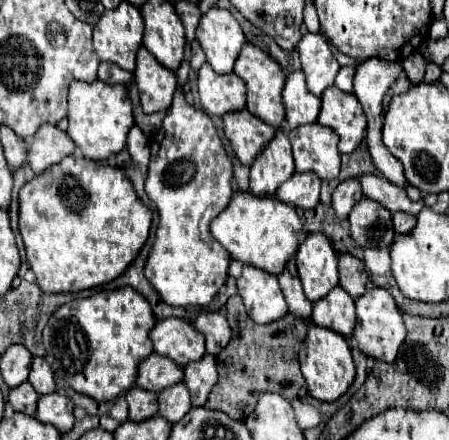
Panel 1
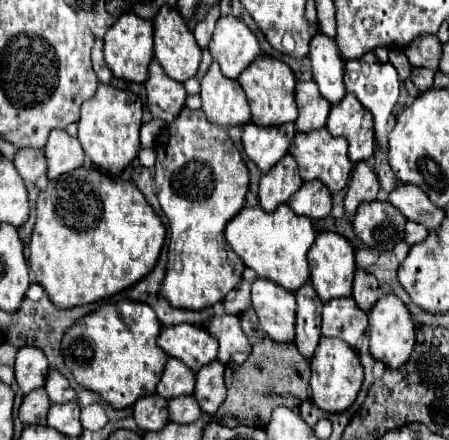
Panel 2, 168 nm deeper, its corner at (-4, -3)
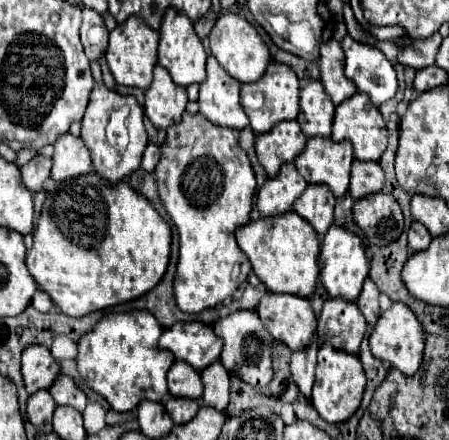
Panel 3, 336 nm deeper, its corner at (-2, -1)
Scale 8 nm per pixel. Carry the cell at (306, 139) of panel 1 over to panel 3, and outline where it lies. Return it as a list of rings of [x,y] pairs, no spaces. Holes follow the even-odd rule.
[[[312,137],[294,163],[308,183],[324,183],[336,197],[342,197],[350,185],[352,161],[350,141],[334,143],[332,139]]]

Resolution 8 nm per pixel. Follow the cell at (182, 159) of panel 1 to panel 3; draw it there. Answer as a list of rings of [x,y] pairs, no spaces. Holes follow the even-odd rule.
[[[184,113],[180,123],[168,127],[166,141],[162,143],[162,159],[154,175],[160,199],[180,233],[180,261],[174,277],[174,297],[182,311],[200,313],[218,305],[226,297],[232,297],[252,271],[250,261],[236,243],[236,231],[238,227],[250,223],[256,175],[252,171],[248,155],[238,145],[236,133],[228,127],[220,127],[208,121],[202,113]]]

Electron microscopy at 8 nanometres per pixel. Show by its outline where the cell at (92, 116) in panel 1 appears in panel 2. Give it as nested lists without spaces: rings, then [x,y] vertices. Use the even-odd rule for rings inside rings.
[[[98,85],[94,97],[82,103],[82,115],[78,121],[78,141],[86,157],[96,169],[118,175],[140,151],[140,125],[142,125],[142,103],[132,91],[116,89],[112,85]]]

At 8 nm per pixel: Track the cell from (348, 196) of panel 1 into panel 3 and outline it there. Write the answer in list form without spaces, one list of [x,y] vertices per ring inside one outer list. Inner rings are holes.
[[[354,161],[352,163],[352,179],[350,179],[350,195],[354,199],[362,199],[370,193],[378,193],[384,187],[384,171],[376,161]]]

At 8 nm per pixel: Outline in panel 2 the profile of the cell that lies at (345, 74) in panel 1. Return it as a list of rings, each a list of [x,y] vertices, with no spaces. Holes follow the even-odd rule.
[[[366,53],[362,59],[346,61],[344,87],[348,93],[356,95],[356,99],[374,115],[376,135],[388,135],[388,119],[392,115],[400,91],[400,79],[396,67],[392,63],[378,63],[378,59],[372,53]]]

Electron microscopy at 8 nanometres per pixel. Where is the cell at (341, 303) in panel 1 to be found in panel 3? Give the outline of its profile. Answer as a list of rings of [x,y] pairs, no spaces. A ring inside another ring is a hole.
[[[330,297],[318,319],[318,337],[322,343],[330,343],[336,349],[358,353],[366,333],[366,321],[354,301],[342,297]]]

